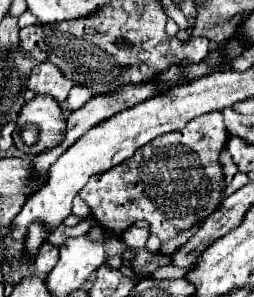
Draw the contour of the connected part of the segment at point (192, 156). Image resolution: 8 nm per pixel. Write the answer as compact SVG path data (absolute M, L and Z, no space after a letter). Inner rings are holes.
M209 112L193 118L177 134L163 134L149 144L149 156L139 150L129 162L121 162L121 166L93 176L79 196L101 228L123 234L135 220L147 220L151 234L167 242L191 230L221 206L225 174L219 164L219 154L227 144L227 128L221 112Z

